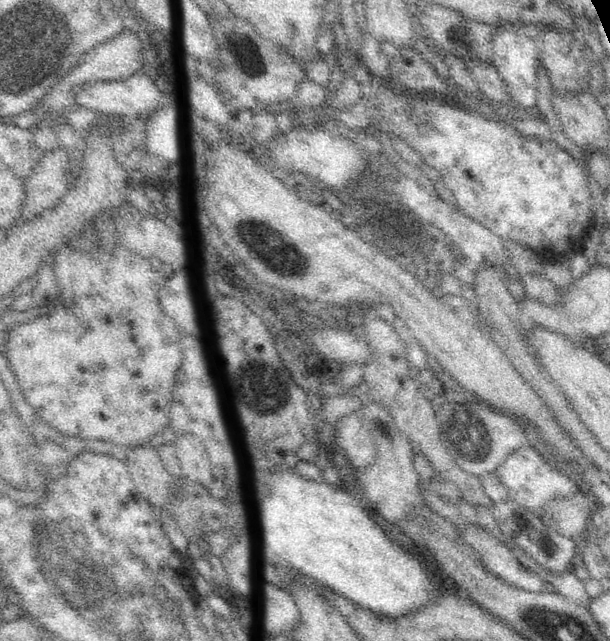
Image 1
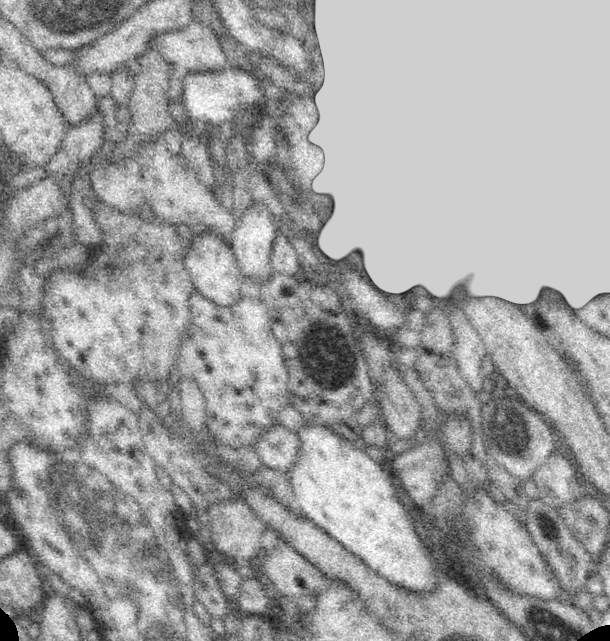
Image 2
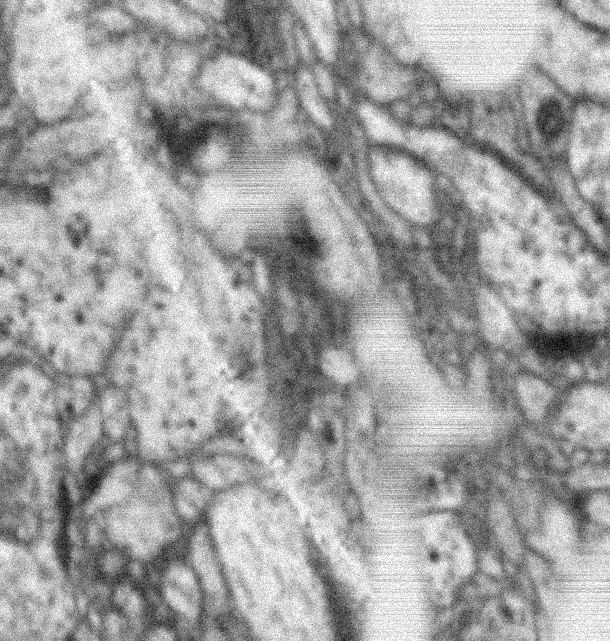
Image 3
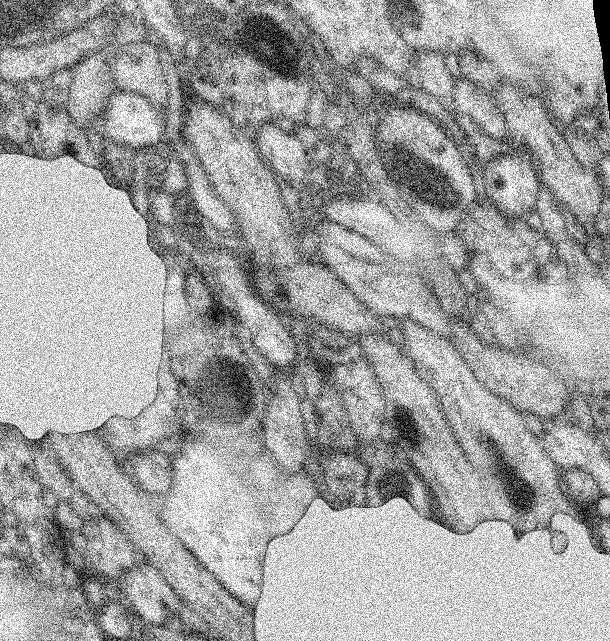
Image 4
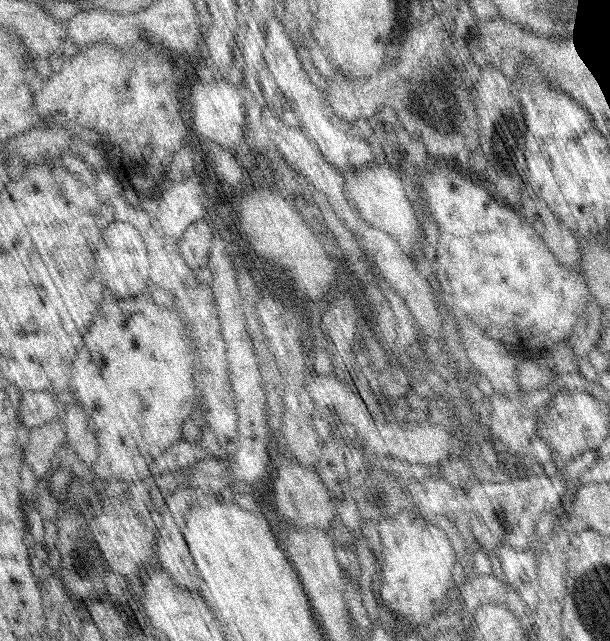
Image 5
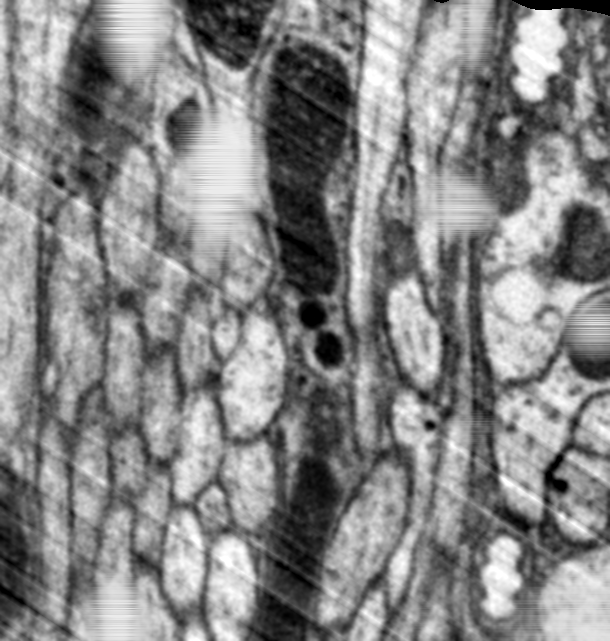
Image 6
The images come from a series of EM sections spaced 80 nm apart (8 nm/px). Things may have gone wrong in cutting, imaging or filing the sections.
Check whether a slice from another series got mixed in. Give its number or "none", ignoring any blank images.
6

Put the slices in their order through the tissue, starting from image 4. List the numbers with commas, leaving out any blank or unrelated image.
4, 2, 1, 3, 5

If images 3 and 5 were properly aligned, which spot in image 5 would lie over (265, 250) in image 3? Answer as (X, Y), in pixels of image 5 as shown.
(229, 271)

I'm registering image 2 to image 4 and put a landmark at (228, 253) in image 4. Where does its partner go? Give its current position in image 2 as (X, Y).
(311, 219)

